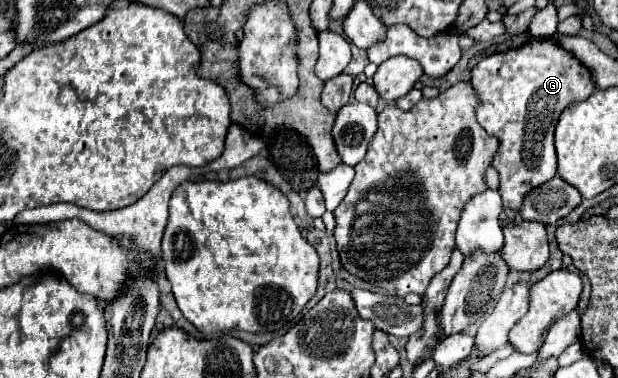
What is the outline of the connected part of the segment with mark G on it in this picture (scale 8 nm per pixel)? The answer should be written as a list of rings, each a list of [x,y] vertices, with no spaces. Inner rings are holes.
[[[532,41],[506,53],[496,53],[482,59],[472,69],[472,85],[480,105],[476,109],[478,123],[484,131],[498,139],[498,151],[492,157],[492,167],[500,175],[498,193],[504,209],[520,217],[524,197],[556,175],[554,129],[560,113],[570,103],[586,101],[596,89],[588,69],[570,53],[552,41]]]

